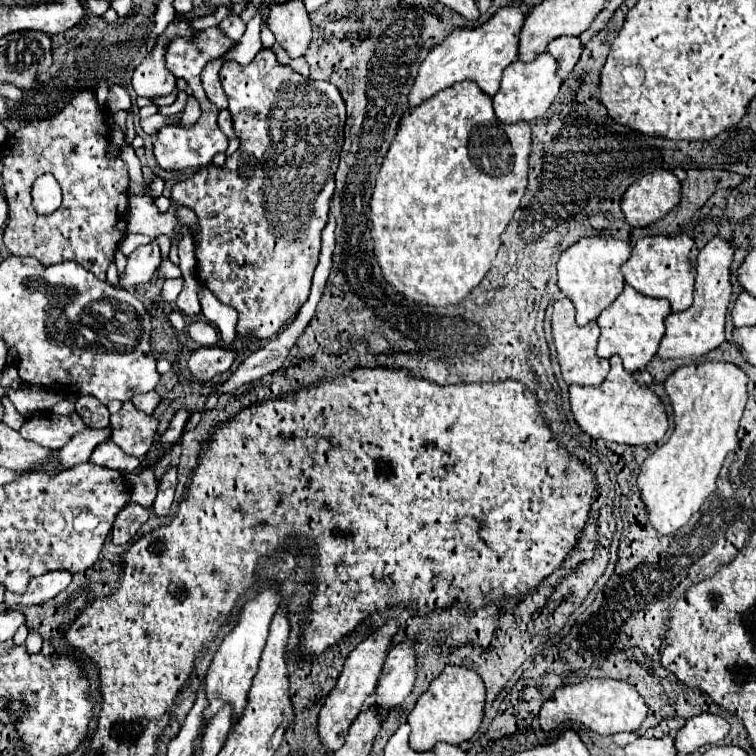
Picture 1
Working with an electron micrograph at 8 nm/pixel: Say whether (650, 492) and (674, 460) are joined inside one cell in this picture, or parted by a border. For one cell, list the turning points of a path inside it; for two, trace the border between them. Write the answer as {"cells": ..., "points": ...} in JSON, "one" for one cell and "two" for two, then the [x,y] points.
{"cells":"one","points":[[657,484]]}

